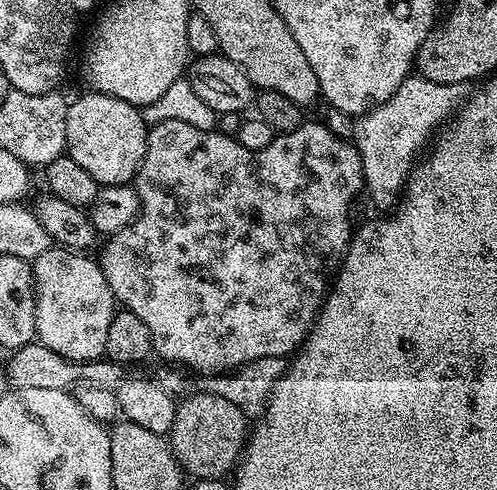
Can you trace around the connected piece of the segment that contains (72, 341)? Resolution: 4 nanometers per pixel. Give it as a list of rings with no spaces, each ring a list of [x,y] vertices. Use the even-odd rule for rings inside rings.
[[[51,247],[37,260],[32,262],[33,286],[37,296],[35,307],[36,340],[42,345],[51,347],[51,351],[59,351],[72,361],[99,361],[105,357],[107,331],[111,328],[111,319],[115,312],[115,298],[107,279],[103,275],[100,264],[93,261],[81,251],[74,251],[64,247]]]

